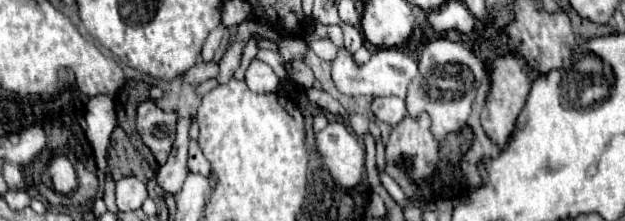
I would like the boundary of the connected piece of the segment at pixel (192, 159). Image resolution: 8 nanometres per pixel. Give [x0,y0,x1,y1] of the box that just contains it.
[188,119,210,175]

